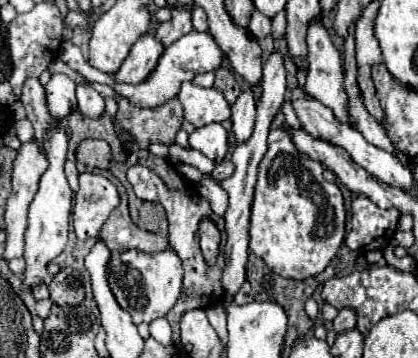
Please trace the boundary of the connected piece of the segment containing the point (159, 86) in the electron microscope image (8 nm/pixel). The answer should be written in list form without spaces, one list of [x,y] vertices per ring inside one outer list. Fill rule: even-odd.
[[[190,31],[188,35],[180,37],[178,41],[174,41],[172,45],[166,47],[164,55],[158,61],[156,71],[152,71],[152,75],[138,85],[120,85],[116,83],[114,89],[128,97],[132,103],[136,103],[138,107],[158,107],[160,103],[166,103],[170,97],[174,97],[180,91],[182,81],[192,81],[192,77],[196,73],[204,73],[204,71],[216,71],[224,61],[224,51],[220,49],[220,45],[216,43],[216,39],[210,33],[200,33],[200,31]]]

